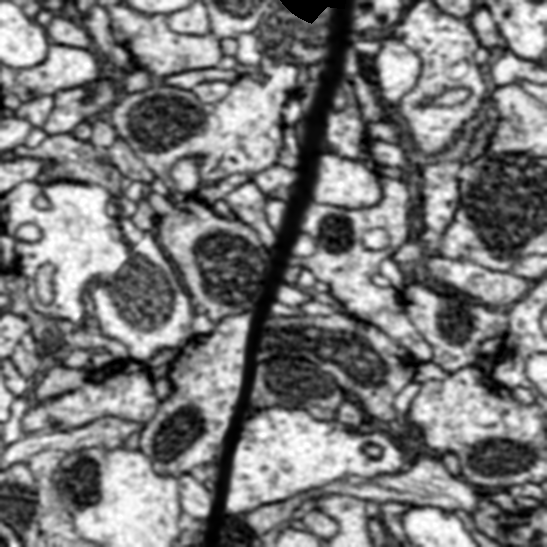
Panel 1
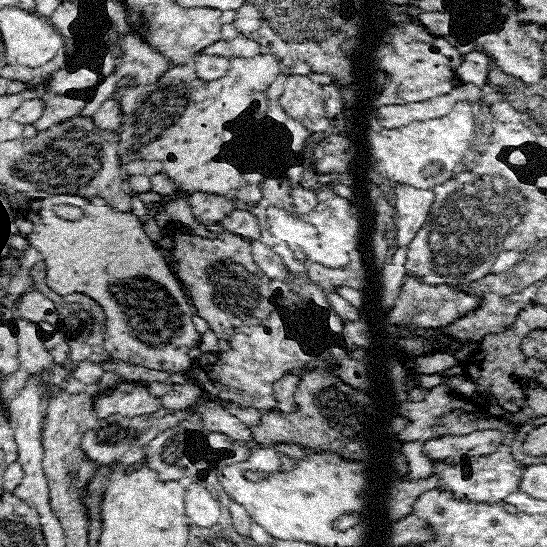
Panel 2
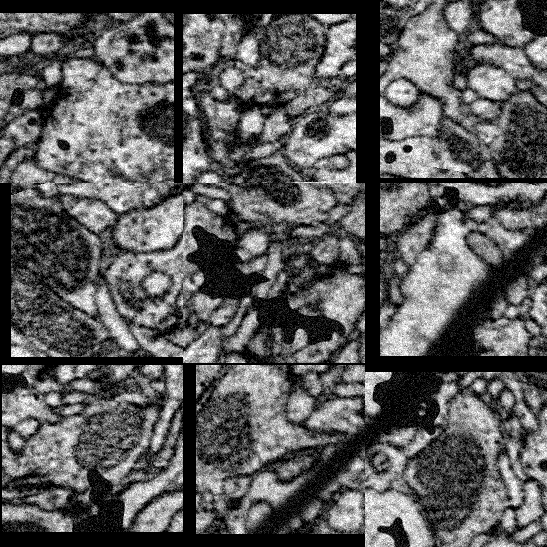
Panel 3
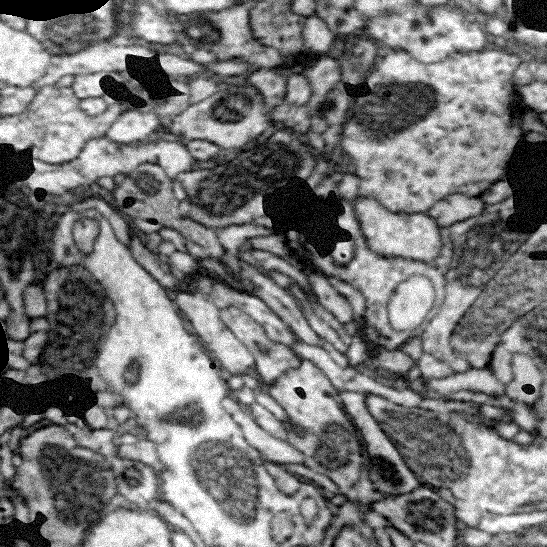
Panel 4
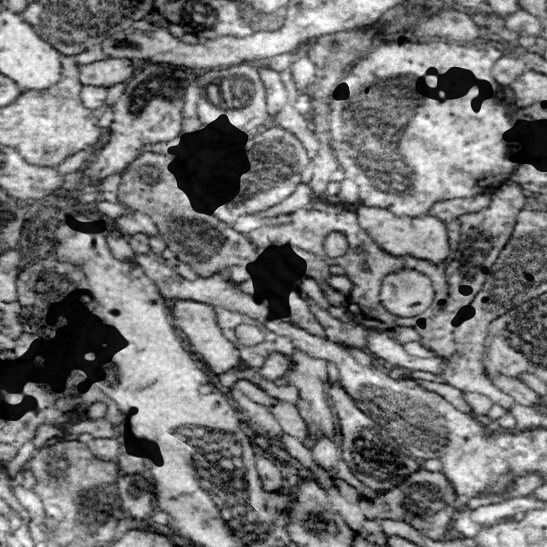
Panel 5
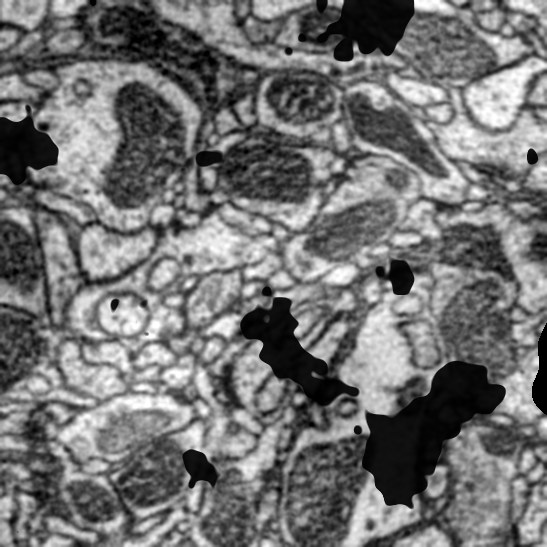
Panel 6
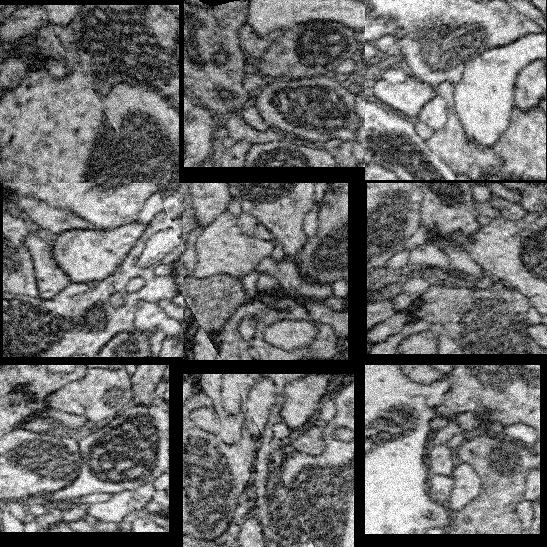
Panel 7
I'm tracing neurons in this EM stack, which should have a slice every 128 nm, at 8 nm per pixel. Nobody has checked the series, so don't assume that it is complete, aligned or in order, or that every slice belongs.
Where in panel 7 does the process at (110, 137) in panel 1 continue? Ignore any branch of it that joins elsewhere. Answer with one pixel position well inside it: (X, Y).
(434, 113)

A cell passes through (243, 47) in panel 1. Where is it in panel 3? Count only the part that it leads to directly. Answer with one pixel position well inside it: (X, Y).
(351, 68)

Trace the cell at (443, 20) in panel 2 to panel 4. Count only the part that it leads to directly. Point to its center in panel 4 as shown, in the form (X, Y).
(536, 36)

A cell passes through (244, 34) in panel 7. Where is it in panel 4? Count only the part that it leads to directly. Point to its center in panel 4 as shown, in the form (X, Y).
(271, 19)

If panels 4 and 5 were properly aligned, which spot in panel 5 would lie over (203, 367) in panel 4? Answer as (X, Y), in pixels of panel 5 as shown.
(182, 362)

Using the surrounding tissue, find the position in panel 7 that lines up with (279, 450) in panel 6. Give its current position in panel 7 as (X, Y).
(251, 441)

